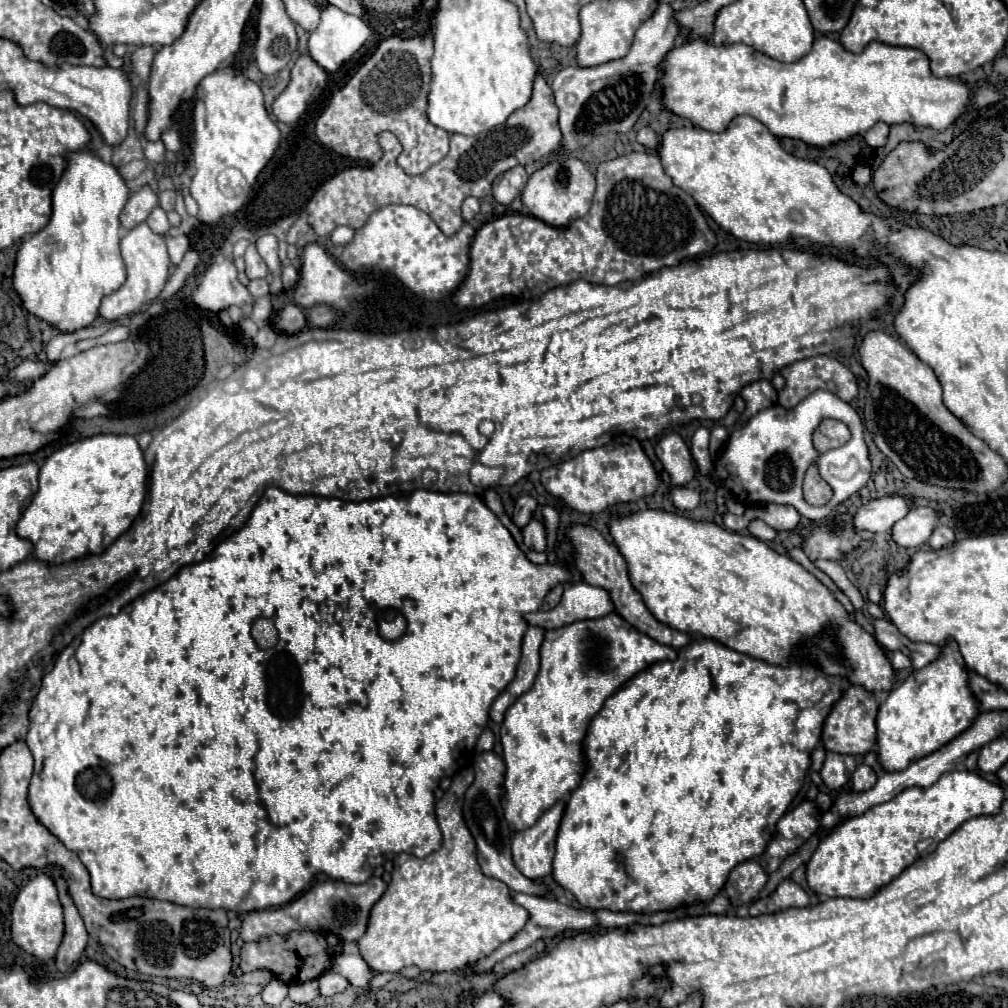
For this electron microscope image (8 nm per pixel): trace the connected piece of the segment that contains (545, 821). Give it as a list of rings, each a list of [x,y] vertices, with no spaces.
[[[564,800],[556,802],[538,818],[534,826],[520,830],[512,836],[514,864],[524,876],[532,880],[542,880],[552,872],[554,844],[564,808],[566,808]]]

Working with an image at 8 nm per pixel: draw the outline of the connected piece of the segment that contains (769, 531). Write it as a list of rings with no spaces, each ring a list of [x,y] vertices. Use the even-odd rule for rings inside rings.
[[[752,520],[750,526],[748,526],[748,530],[750,530],[752,536],[756,536],[762,542],[774,542],[776,536],[778,536],[778,532],[774,528],[766,526],[762,520]]]

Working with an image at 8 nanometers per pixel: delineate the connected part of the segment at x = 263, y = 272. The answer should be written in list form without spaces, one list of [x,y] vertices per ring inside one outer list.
[[[252,244],[246,248],[244,260],[246,260],[246,276],[250,280],[254,280],[254,278],[266,278],[268,276],[268,268],[266,268],[264,260],[260,258],[260,254],[256,252],[256,248]]]

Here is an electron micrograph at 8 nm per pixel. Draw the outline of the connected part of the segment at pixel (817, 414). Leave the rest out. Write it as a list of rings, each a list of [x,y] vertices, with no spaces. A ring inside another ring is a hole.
[[[816,390],[812,396],[804,398],[796,408],[780,408],[780,404],[772,408],[760,410],[756,416],[750,418],[748,424],[742,428],[734,430],[727,440],[722,458],[716,460],[714,464],[714,474],[718,478],[718,484],[732,490],[734,498],[742,502],[744,506],[754,506],[756,502],[774,502],[774,504],[790,504],[794,506],[802,516],[806,516],[812,522],[820,522],[828,516],[832,516],[832,510],[856,494],[862,486],[866,486],[870,478],[870,460],[868,454],[860,456],[860,440],[864,444],[864,438],[860,434],[860,416],[858,412],[844,400],[840,400],[832,392]],[[824,418],[836,418],[844,422],[852,430],[852,438],[848,446],[818,454],[818,450],[812,446],[812,434],[818,428],[818,424]],[[858,456],[858,466],[834,466],[836,458],[848,460],[848,458]],[[808,464],[816,464],[818,472],[822,478],[830,484],[832,488],[832,498],[824,506],[812,506],[804,500],[802,496],[802,482],[804,482],[804,472],[808,470]]]

